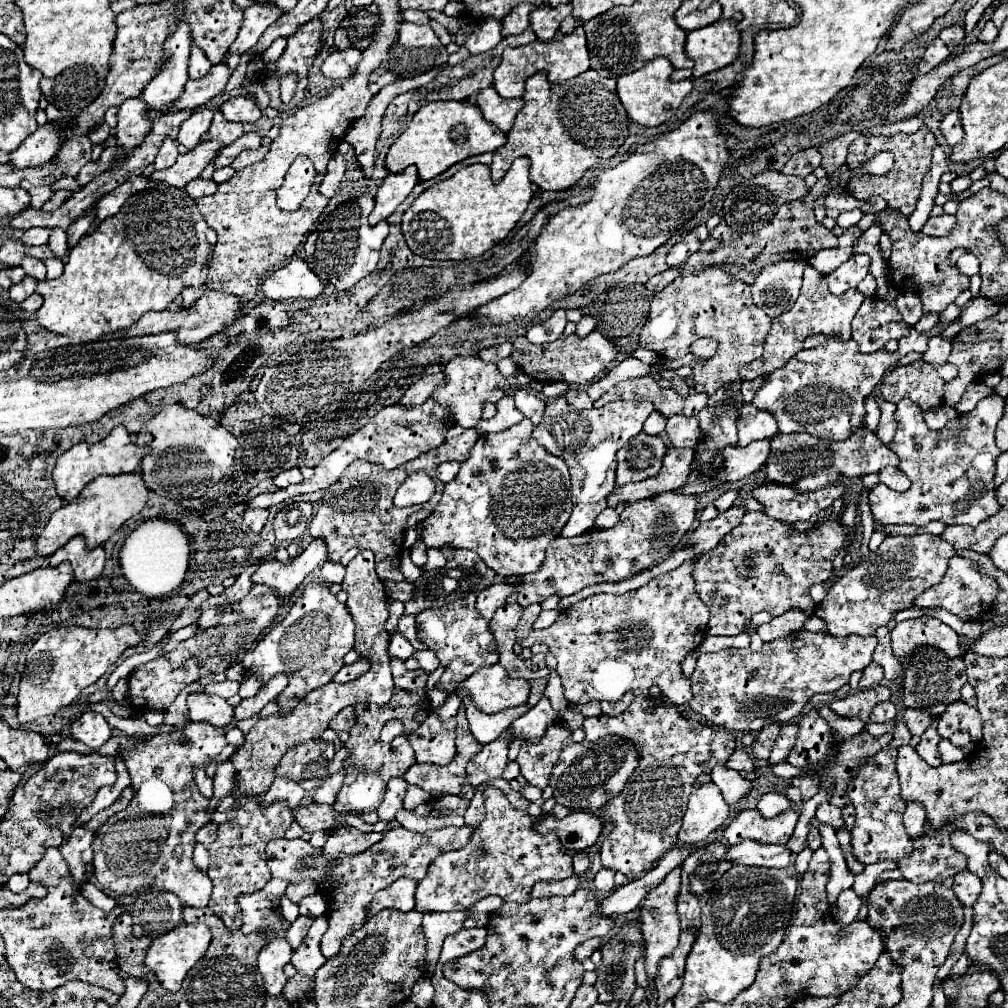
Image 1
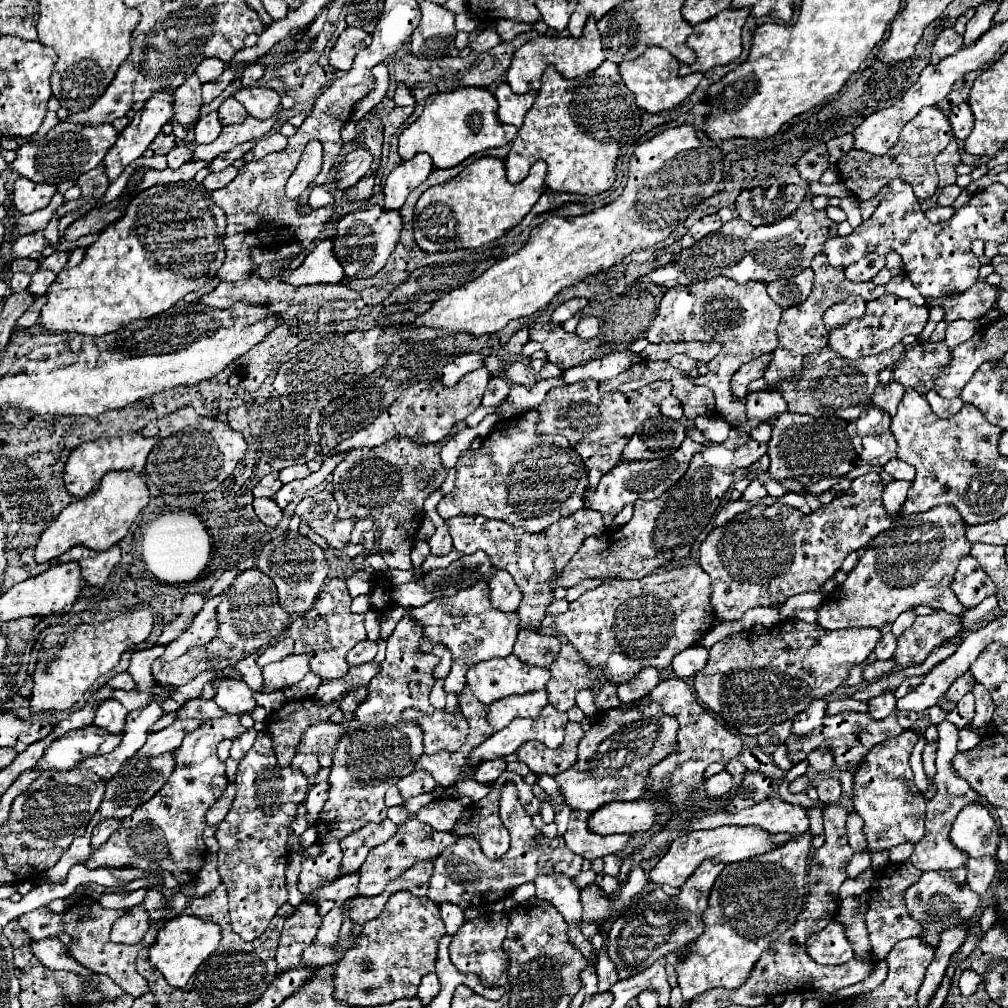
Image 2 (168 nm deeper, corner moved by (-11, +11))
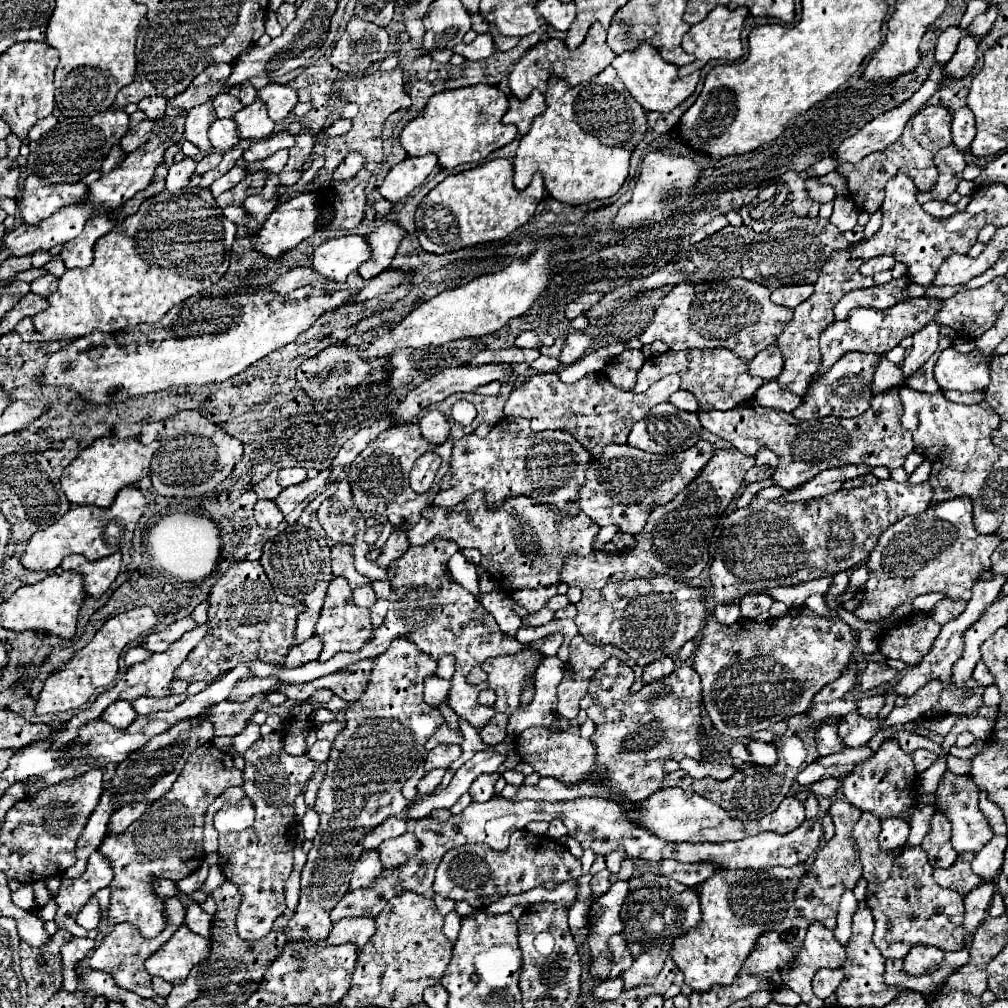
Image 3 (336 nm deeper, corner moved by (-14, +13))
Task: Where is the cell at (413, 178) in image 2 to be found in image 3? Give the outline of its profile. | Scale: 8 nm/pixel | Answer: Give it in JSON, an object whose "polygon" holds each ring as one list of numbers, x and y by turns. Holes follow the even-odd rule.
{"polygon":[[425,154,419,158,407,156,403,162,395,164,389,174,385,176,381,184,381,196,389,202,401,202,405,196,409,196,417,186,421,186,427,176,433,172,437,166,437,156,435,154]]}

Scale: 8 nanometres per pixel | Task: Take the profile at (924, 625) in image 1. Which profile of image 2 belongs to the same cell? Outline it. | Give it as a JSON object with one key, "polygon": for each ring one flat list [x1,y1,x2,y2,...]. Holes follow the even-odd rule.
{"polygon":[[936,610,928,616,916,616,914,624,904,630,898,638,898,646,894,652,896,664,920,664,930,652,950,640,954,640,960,632,958,616]]}

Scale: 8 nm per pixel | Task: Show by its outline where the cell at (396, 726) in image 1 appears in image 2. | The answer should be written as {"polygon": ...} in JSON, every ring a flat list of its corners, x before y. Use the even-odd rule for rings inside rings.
{"polygon":[[442,708,442,710,434,710,434,714,420,714,418,710,404,710,402,718,422,728,424,754,434,754,440,750,456,752,468,736,468,722,460,708,456,712,448,712]]}

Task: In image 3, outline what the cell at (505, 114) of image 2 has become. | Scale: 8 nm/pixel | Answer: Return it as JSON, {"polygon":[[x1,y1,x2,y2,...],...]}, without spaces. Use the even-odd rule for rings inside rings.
{"polygon":[[537,90,531,92,527,100,519,100,515,96,509,98,511,108,503,116,503,124,515,124,519,134,525,136,533,124,533,120,545,112,545,98]]}

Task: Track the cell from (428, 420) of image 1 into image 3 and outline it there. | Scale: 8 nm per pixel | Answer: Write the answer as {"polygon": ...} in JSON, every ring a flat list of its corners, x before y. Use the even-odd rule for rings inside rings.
{"polygon":[[501,364,447,368,411,390,407,398,397,406,393,416,399,420,399,424,407,424,407,420,417,418,421,410,427,408,427,404,441,402,455,392,473,392,477,386,499,380,505,374,507,372]]}

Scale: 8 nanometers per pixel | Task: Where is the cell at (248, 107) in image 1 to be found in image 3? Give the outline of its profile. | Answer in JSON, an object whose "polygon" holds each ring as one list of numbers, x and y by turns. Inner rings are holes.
{"polygon":[[267,84,263,90,259,90,259,98,267,104,269,118,271,120,283,120,299,102,297,92,283,84]]}

